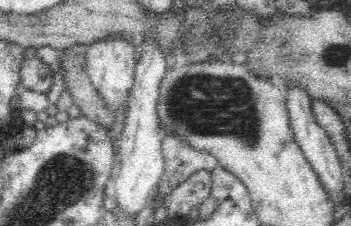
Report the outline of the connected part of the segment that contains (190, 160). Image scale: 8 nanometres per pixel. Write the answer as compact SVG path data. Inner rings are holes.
M167 132L162 136L162 152L165 170L156 188L157 203L163 202L168 193L193 173L199 170L211 172L218 165L218 160L212 154L193 148L185 140L179 140L174 132Z

